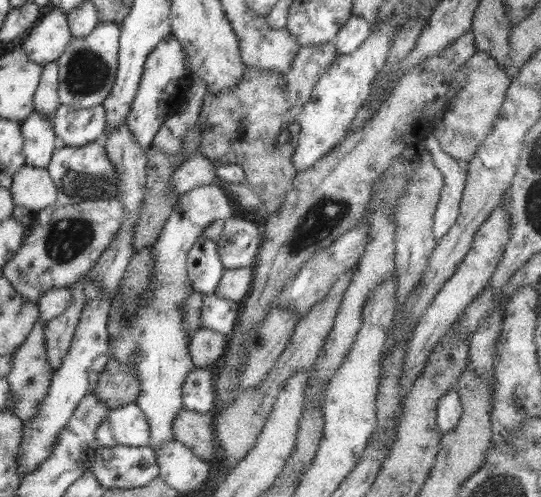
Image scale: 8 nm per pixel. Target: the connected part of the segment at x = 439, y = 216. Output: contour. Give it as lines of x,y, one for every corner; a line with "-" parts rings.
432,134
423,141
425,150
431,155
435,166
444,176
444,185
433,215
433,234
438,241
448,233
458,219
468,163
448,155
438,145
438,139

